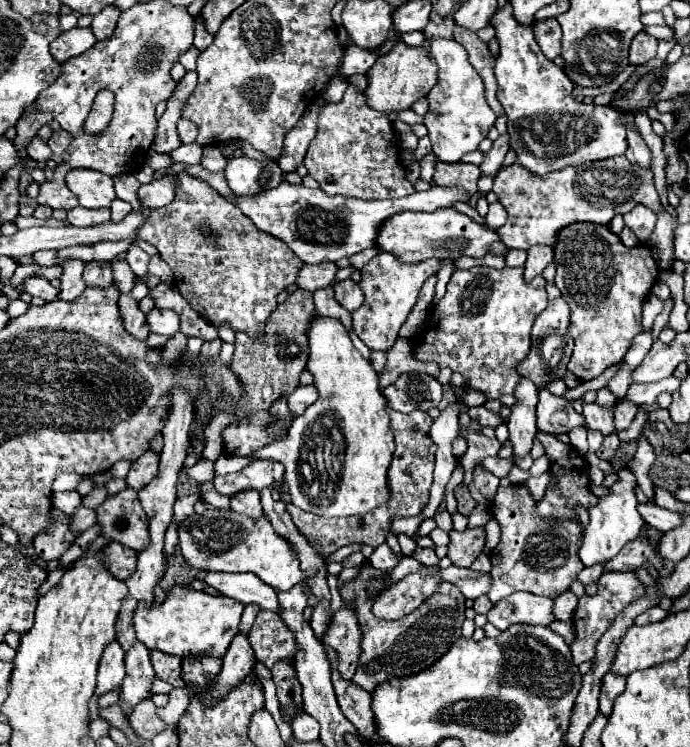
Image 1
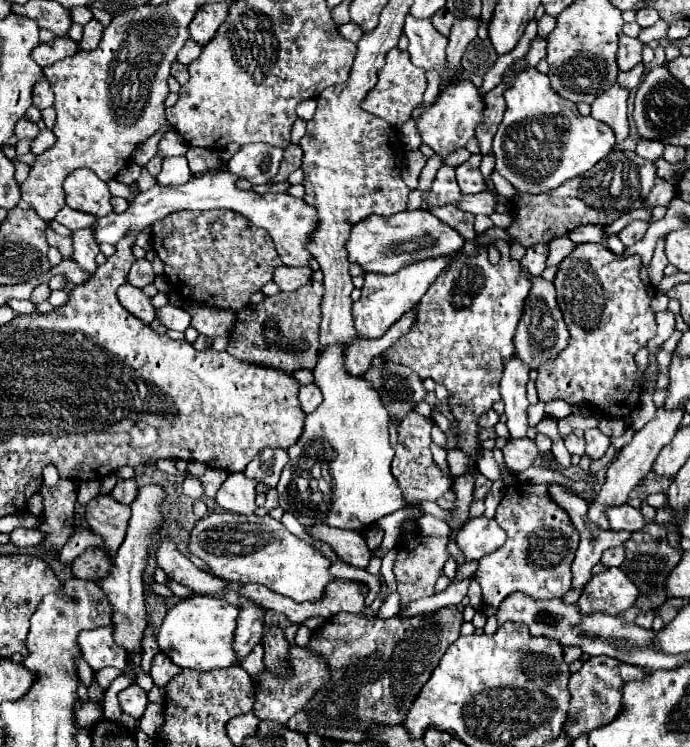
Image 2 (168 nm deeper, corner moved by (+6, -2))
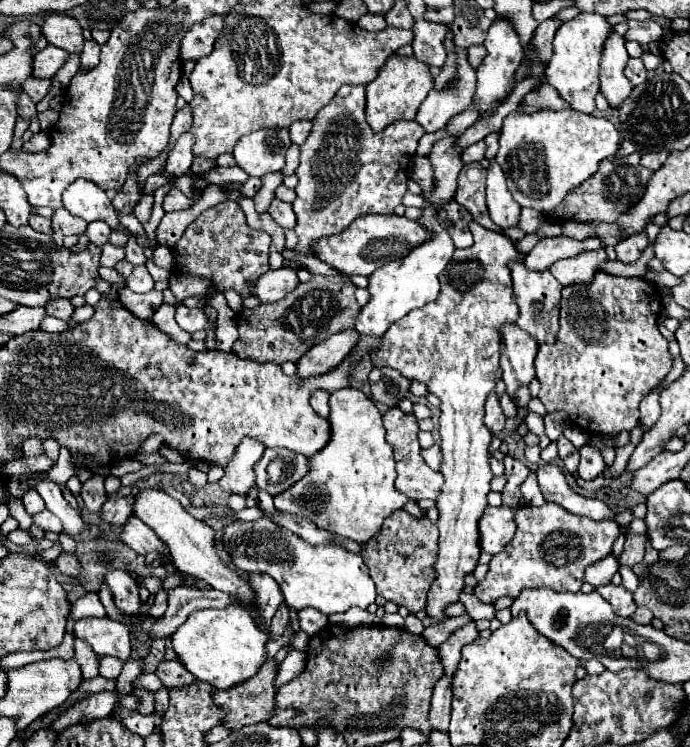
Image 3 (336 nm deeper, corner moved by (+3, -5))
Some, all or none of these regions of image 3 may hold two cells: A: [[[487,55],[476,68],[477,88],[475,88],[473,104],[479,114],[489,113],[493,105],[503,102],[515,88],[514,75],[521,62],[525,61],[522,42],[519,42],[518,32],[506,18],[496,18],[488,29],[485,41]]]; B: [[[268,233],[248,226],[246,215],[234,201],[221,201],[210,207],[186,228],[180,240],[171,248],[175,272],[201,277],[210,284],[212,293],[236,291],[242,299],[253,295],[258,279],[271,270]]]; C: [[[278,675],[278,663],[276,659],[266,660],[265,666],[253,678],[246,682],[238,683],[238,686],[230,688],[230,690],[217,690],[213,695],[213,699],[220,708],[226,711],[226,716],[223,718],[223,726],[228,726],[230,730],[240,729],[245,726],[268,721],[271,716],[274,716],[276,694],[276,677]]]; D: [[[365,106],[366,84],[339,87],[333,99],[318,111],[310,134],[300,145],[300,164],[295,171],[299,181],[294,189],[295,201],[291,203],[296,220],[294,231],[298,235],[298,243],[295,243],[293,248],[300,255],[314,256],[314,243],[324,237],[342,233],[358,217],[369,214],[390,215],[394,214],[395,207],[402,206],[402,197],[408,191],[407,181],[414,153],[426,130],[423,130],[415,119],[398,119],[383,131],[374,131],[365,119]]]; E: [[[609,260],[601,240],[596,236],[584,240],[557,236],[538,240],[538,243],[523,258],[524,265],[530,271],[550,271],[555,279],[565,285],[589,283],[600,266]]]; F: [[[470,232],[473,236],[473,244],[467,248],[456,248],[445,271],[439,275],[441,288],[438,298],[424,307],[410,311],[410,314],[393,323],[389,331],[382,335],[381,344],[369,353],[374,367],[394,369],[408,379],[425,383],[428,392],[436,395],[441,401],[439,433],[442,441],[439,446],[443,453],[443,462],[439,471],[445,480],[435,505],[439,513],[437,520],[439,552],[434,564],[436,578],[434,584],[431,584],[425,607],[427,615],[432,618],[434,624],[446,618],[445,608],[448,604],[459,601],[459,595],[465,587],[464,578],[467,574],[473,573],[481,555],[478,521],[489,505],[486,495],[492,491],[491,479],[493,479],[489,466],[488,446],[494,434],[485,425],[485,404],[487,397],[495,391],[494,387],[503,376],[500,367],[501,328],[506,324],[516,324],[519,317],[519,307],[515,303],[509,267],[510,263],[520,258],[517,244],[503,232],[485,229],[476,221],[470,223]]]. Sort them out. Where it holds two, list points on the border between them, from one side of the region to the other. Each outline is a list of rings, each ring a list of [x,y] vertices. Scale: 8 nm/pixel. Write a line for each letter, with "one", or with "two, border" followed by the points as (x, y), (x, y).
A: one
B: one
C: one
D: one
E: two, border (603, 248), (587, 249), (573, 257), (561, 258), (554, 262), (547, 270)
F: one

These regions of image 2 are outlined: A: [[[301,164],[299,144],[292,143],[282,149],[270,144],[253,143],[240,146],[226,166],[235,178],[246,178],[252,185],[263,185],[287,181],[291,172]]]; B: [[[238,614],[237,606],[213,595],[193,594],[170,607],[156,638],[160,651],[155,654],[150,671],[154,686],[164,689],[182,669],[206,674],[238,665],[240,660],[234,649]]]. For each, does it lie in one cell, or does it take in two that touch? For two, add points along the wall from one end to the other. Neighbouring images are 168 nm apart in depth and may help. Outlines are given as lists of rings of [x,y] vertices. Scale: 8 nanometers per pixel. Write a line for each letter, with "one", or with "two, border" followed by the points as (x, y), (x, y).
A: two, border (284, 149), (277, 172), (267, 182)
B: two, border (159, 651), (164, 652), (182, 668)

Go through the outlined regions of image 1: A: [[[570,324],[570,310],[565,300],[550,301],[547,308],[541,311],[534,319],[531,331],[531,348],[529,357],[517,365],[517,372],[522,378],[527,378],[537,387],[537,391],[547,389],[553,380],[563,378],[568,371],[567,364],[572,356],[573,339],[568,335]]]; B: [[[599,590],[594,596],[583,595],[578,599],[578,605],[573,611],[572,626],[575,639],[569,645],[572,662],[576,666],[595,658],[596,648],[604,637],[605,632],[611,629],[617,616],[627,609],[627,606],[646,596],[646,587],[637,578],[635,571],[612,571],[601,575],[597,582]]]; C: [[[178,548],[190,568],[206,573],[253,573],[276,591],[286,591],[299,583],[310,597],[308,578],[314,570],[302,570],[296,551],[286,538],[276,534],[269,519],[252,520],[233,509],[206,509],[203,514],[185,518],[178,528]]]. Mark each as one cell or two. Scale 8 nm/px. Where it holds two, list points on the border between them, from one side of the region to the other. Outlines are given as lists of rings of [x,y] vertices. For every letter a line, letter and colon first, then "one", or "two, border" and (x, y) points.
A: one
B: one
C: one

